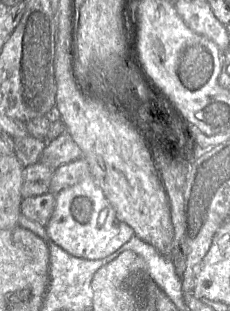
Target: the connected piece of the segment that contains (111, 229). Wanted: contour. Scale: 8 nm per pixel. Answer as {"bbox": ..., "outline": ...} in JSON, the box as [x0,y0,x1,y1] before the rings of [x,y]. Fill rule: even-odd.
{"bbox":[45,176,134,260],"outline":[[[92,176],[85,177],[55,196],[55,209],[45,228],[55,244],[70,255],[87,260],[99,260],[111,255],[134,236],[133,229],[118,220],[115,210]]]}

